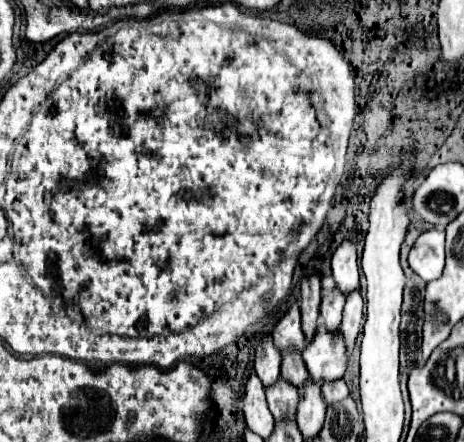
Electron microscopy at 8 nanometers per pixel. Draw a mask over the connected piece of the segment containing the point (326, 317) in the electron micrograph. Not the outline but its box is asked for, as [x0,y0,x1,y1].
[321,289,345,335]

